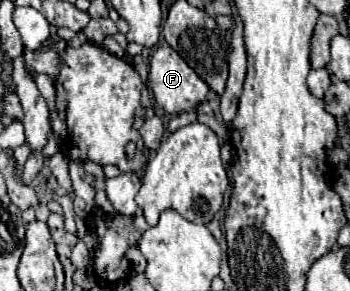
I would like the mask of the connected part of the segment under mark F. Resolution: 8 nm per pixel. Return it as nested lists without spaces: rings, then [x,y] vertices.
[[[162,43],[150,57],[150,89],[156,103],[168,113],[194,111],[210,93],[210,87],[204,83],[204,79],[200,79],[198,73],[168,43]]]

